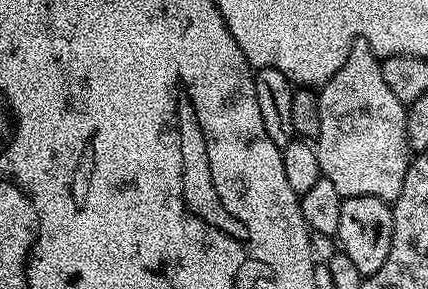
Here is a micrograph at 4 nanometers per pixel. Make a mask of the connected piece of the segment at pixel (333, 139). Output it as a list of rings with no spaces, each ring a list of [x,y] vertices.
[[[357,39],[349,46],[347,63],[331,75],[327,84],[319,89],[319,135],[315,139],[321,175],[331,179],[335,191],[342,199],[347,197],[378,197],[392,203],[403,188],[403,175],[411,160],[407,143],[406,106],[387,87],[381,70],[382,58],[374,53],[367,42]]]

